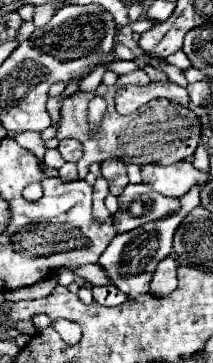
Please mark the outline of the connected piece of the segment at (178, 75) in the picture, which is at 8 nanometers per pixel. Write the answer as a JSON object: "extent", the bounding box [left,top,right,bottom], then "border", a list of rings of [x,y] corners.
{"extent":[154,64,188,86],"border":[[[154,64],[154,68],[160,68],[160,70],[164,70],[166,74],[168,74],[168,78],[170,78],[170,82],[176,82],[178,86],[186,86],[188,82],[186,82],[186,78],[184,78],[184,74],[180,72],[180,68],[176,68],[176,66],[158,66],[158,64]]]}

